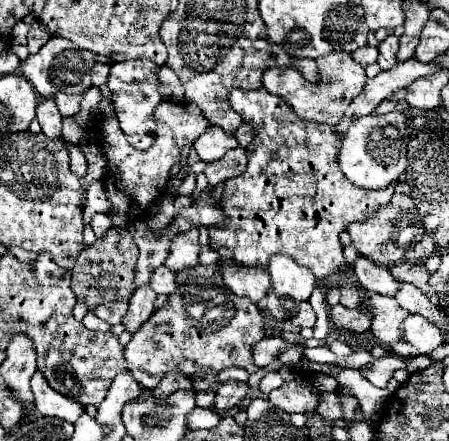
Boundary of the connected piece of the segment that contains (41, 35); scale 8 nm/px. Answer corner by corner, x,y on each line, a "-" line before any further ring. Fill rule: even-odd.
35,21
33,25
31,25
31,29
29,29
29,33
27,33
27,47
29,47
29,53
37,53
47,41
49,41
49,33
47,33
47,29
39,23
39,21

